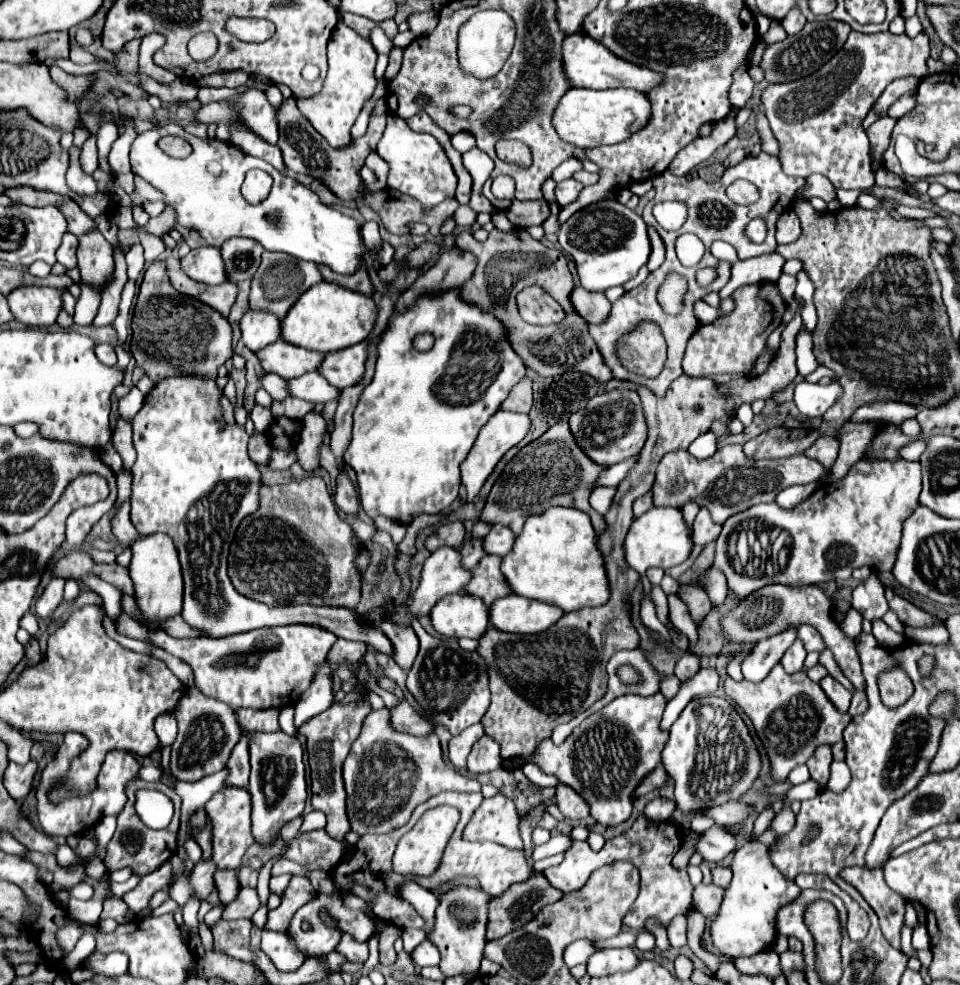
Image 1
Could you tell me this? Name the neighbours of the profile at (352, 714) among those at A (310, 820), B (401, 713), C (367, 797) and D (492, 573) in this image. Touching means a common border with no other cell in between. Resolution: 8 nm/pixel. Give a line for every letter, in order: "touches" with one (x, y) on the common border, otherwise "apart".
A: touches (324, 816)
B: apart
C: touches (342, 772)
D: apart

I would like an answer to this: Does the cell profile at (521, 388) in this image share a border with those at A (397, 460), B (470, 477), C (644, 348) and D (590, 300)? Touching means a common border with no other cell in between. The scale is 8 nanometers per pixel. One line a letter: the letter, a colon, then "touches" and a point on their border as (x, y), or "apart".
A: touches (509, 392)
B: touches (513, 411)
C: apart
D: apart

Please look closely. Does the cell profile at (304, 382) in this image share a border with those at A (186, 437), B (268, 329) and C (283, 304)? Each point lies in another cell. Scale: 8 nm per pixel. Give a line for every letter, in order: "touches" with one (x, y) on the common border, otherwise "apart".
A: apart
B: apart
C: apart

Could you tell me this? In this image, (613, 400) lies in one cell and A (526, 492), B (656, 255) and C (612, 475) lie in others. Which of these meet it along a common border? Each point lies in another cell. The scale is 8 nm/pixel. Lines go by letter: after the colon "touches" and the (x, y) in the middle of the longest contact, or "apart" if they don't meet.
A: touches (581, 448)
B: apart
C: touches (620, 462)

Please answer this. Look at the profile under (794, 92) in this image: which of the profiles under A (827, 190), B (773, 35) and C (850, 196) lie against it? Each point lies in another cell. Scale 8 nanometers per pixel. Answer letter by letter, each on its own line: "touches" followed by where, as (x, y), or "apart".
A: touches (826, 176)
B: apart
C: touches (849, 189)

